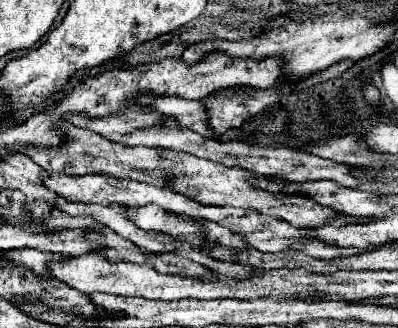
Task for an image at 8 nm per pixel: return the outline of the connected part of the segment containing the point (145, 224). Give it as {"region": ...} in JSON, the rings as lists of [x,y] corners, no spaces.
{"region":[[[146,205],[146,207],[132,207],[128,211],[130,221],[138,225],[144,231],[164,231],[172,235],[188,235],[196,231],[196,225],[192,219],[176,217],[174,213],[158,207],[158,205]]]}

